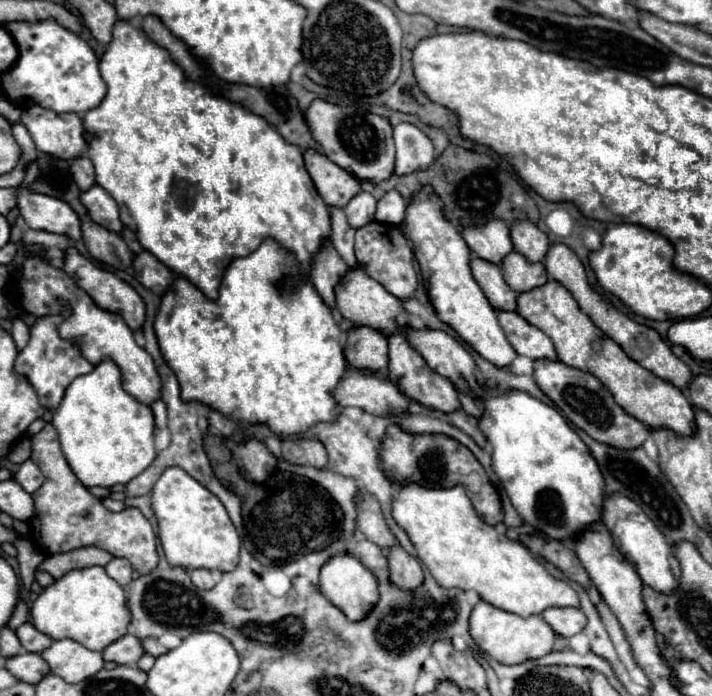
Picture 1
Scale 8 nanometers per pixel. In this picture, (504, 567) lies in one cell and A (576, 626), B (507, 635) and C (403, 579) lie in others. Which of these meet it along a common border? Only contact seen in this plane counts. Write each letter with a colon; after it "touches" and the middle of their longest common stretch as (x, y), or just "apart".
A: touches (559, 607)
B: touches (509, 611)
C: touches (419, 560)

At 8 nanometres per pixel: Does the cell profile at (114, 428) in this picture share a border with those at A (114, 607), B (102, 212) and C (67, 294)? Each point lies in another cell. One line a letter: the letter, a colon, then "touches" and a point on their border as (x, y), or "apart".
A: apart
B: apart
C: touches (121, 380)

